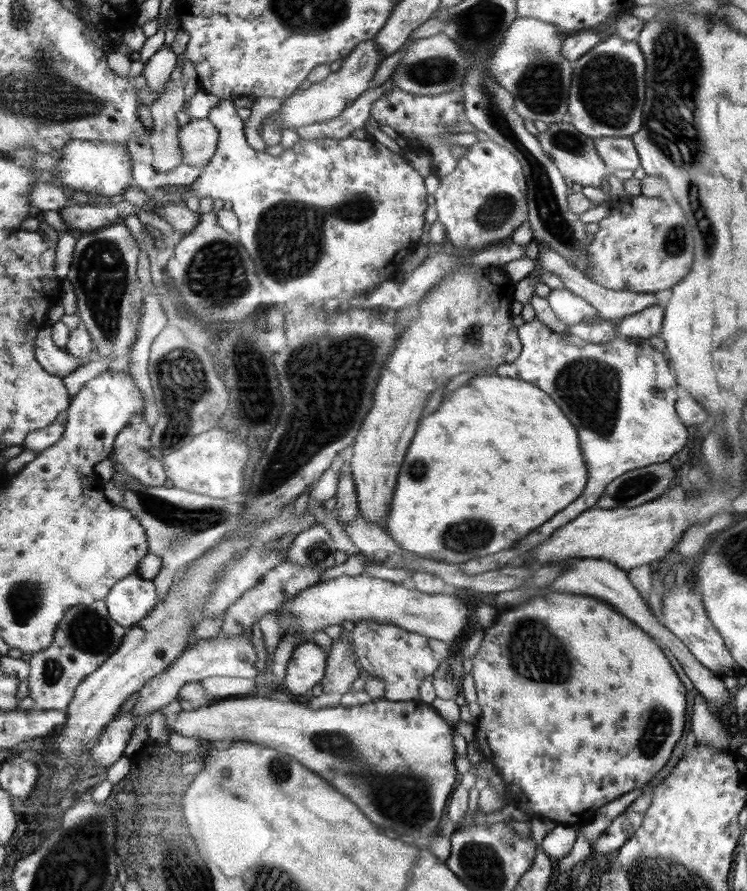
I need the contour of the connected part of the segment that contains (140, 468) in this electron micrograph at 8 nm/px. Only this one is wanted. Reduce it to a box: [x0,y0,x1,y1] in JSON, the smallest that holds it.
[113,412,167,488]

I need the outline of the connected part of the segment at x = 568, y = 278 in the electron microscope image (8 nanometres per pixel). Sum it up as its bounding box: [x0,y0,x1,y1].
[534,238,657,322]

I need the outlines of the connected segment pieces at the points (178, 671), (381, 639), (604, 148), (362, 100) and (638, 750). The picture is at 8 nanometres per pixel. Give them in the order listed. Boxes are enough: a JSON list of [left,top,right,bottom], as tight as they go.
[[130,635,258,727],[350,621,438,702],[594,137,641,170],[295,80,394,142],[471,590,687,826]]

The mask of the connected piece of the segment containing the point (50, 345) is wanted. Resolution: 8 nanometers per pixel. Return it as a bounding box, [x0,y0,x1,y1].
[35,323,79,377]

